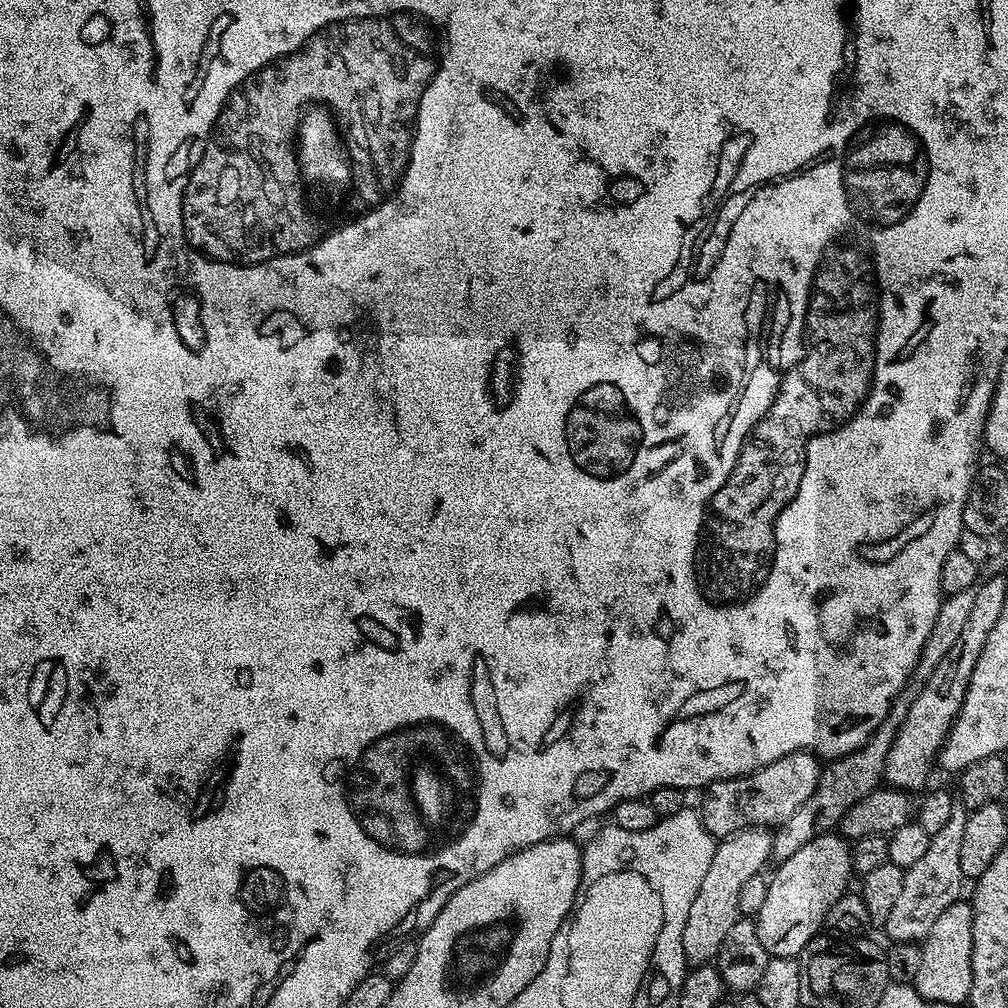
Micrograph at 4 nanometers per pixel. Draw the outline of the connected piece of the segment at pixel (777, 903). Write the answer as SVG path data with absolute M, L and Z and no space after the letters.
M825 834L814 838L814 842L806 842L802 850L790 854L790 858L779 861L775 867L776 873L771 873L762 910L754 917L758 938L762 946L766 946L769 957L799 957L809 942L817 939L816 931L824 928L826 910L849 891L848 879L854 876L852 849L843 836Z

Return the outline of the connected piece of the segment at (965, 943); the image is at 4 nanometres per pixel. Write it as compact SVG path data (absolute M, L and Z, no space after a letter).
M967 899L954 901L942 914L936 916L934 926L930 926L927 936L922 941L920 953L922 966L914 981L916 992L929 1005L938 1002L950 1002L954 1006L963 1005L970 994L972 985L972 906Z

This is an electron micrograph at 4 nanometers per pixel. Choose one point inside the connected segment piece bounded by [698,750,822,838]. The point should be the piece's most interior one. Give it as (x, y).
(764, 798)

